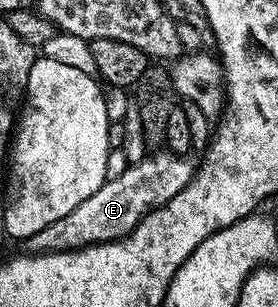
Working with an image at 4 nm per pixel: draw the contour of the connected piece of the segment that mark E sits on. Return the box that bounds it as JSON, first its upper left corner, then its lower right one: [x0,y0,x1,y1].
[25,149,196,253]

